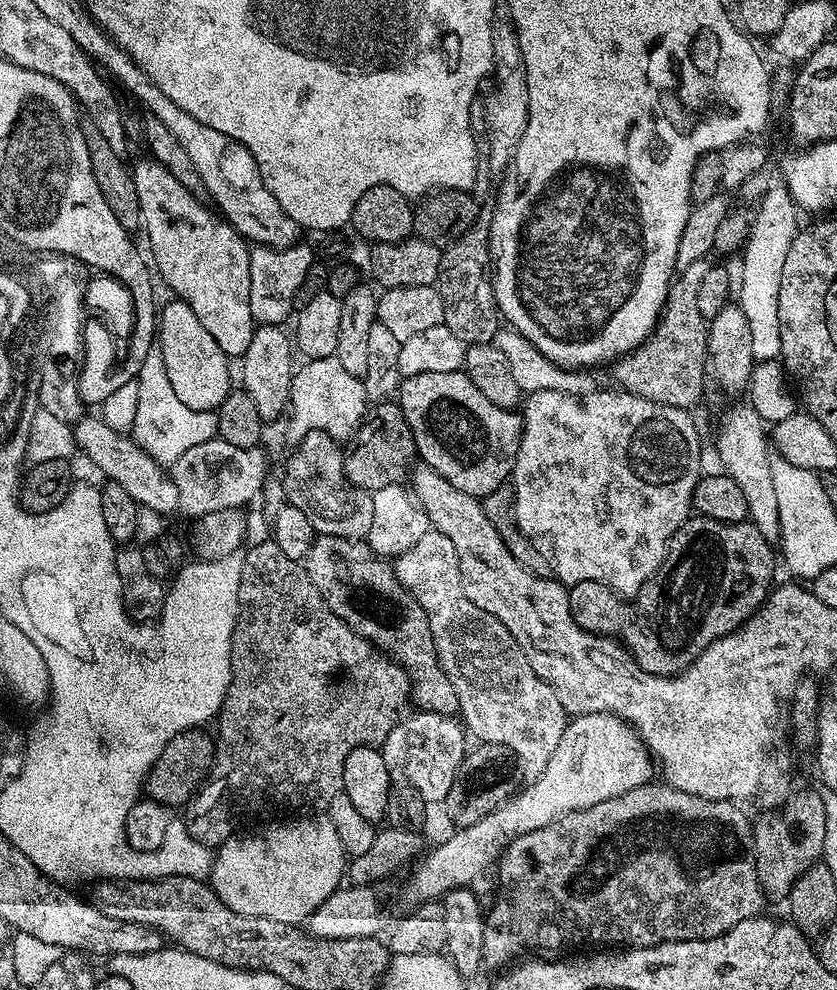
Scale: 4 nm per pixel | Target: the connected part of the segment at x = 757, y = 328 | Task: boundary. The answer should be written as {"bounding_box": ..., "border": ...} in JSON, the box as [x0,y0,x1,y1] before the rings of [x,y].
{"bounding_box":[738,182,798,361],"border":[[[783,182],[769,183],[768,191],[758,201],[760,209],[756,221],[750,224],[747,241],[743,245],[744,273],[738,276],[738,303],[746,314],[752,335],[752,354],[757,361],[774,360],[780,354],[780,327],[778,326],[778,286],[782,282],[782,265],[798,231],[798,205]]]}

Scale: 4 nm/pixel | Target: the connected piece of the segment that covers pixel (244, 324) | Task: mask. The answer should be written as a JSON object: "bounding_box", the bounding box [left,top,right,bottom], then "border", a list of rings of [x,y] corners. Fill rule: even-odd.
{"bounding_box":[130,158,254,357],"border":[[[145,158],[136,165],[133,163],[130,171],[138,190],[142,232],[148,235],[152,247],[150,260],[158,276],[160,271],[165,286],[173,292],[171,295],[187,302],[227,357],[244,357],[254,331],[250,314],[249,245],[227,220],[215,211],[208,212],[209,205],[186,190],[166,166]]]}

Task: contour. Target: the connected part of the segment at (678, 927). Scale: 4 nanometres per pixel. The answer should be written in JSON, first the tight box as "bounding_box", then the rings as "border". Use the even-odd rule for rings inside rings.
{"bounding_box":[482,782,766,969],"border":[[[649,782],[626,794],[606,798],[606,802],[598,802],[594,806],[586,806],[582,810],[568,812],[565,816],[559,816],[557,820],[538,830],[530,830],[523,838],[508,841],[498,860],[500,884],[504,887],[504,896],[497,898],[496,909],[490,912],[484,926],[482,964],[485,969],[500,967],[503,969],[521,958],[556,958],[567,953],[564,951],[574,947],[575,944],[604,944],[600,946],[619,946],[621,949],[627,950],[649,948],[666,942],[709,940],[734,930],[734,926],[738,926],[738,922],[750,920],[765,911],[766,897],[760,889],[756,873],[756,856],[749,844],[750,824],[744,821],[743,814],[736,809],[739,807],[731,800],[707,800],[701,796],[686,794],[682,790],[673,788],[667,782],[656,783]]]}

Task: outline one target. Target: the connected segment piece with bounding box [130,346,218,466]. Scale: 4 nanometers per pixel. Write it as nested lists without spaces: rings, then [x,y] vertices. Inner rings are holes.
[[[154,346],[146,354],[146,362],[142,362],[135,382],[138,386],[138,414],[134,414],[130,435],[139,448],[150,454],[150,458],[170,466],[178,462],[178,458],[182,458],[186,450],[207,440],[217,439],[215,411],[195,412],[178,402],[178,394],[174,394],[174,386],[170,386],[166,362],[162,362],[162,350],[158,346]]]

